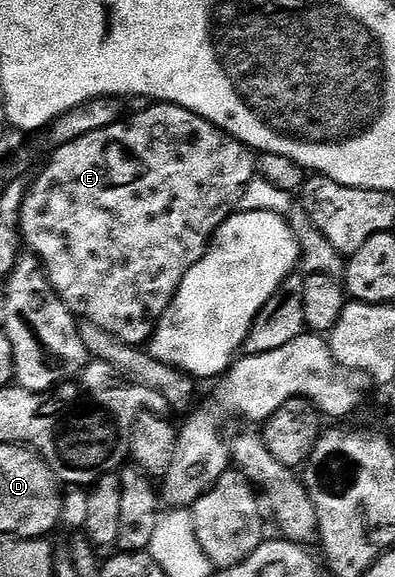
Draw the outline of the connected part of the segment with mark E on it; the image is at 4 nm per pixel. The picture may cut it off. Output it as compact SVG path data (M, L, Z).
M155 102L147 107L150 107L147 111L132 116L130 120L127 118L125 121L113 123L110 127L88 133L84 137L76 137L76 141L68 141L68 145L53 152L49 156L50 164L35 177L34 184L31 185L30 192L22 203L22 212L18 215L19 224L17 223L21 242L25 246L26 243L30 246L27 247L29 254L38 256L52 289L64 301L67 309L79 320L96 325L120 342L137 348L149 344L153 339L154 329L174 299L174 294L178 292L180 281L184 281L188 269L192 269L192 265L200 261L200 257L210 246L210 240L218 231L218 226L241 208L243 199L248 195L246 186L256 179L255 156L245 143L234 139L227 131L220 130L204 117L188 109L177 107L175 103Z

